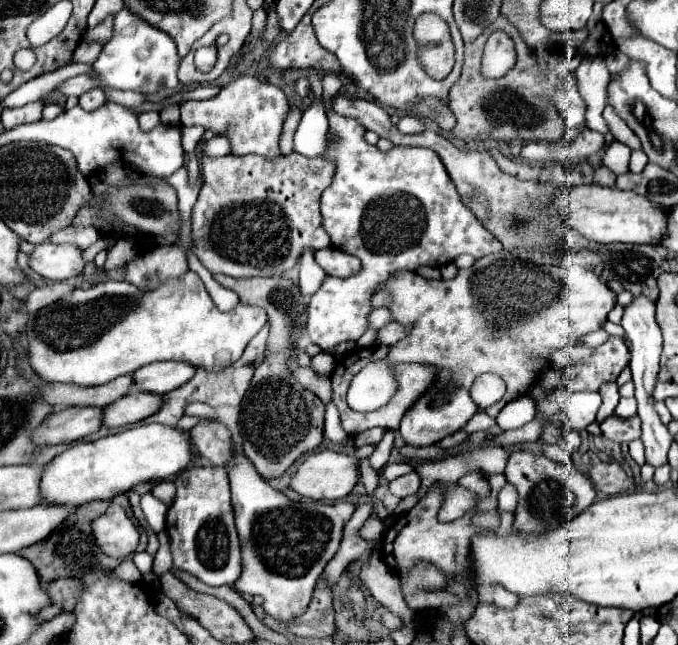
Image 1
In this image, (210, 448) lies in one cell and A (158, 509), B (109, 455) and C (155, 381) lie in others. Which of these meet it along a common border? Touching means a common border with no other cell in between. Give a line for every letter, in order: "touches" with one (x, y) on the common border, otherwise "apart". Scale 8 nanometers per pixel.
A: apart
B: touches (190, 442)
C: apart

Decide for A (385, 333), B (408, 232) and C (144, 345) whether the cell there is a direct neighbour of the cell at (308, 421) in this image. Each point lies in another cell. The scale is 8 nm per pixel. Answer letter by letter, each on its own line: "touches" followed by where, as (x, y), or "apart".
A: apart
B: touches (306, 315)
C: touches (257, 306)

